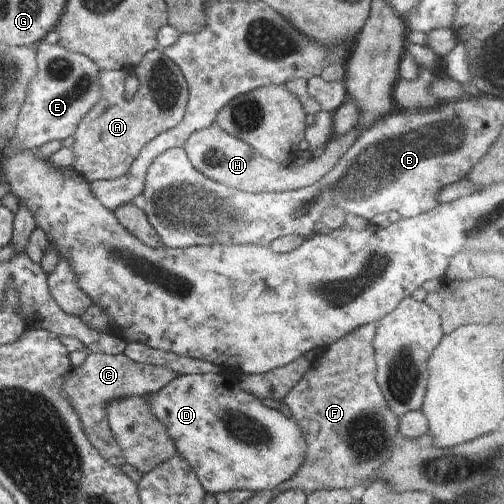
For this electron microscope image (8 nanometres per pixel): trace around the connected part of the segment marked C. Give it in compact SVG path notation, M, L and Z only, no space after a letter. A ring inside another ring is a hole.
M124 353L117 355L88 354L80 367L70 367L63 376L63 393L69 398L80 417L82 430L90 444L96 448L110 464L120 467L126 464L126 459L112 434L105 413L105 406L113 400L131 396L151 395L164 388L176 374L164 367L147 365L130 360Z

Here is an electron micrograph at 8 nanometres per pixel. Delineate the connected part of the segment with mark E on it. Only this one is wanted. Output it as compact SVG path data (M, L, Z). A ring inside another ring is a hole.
M46 40L35 45L37 71L27 86L25 101L22 103L18 124L9 149L30 149L36 151L52 140L64 140L73 136L78 124L103 97L99 66L86 55L69 51L60 43Z

